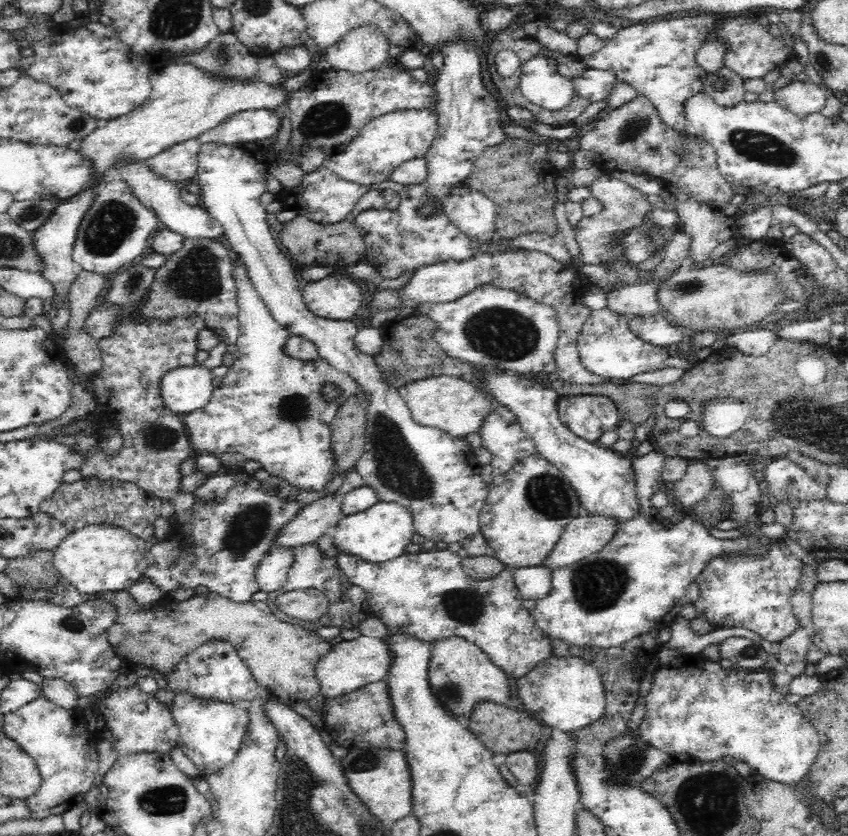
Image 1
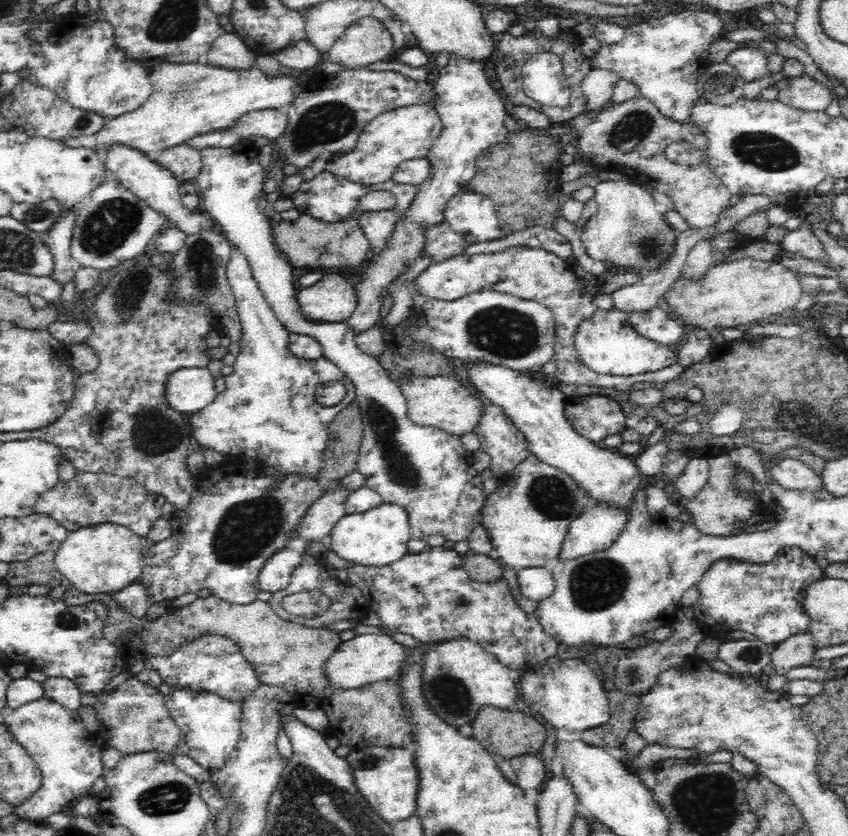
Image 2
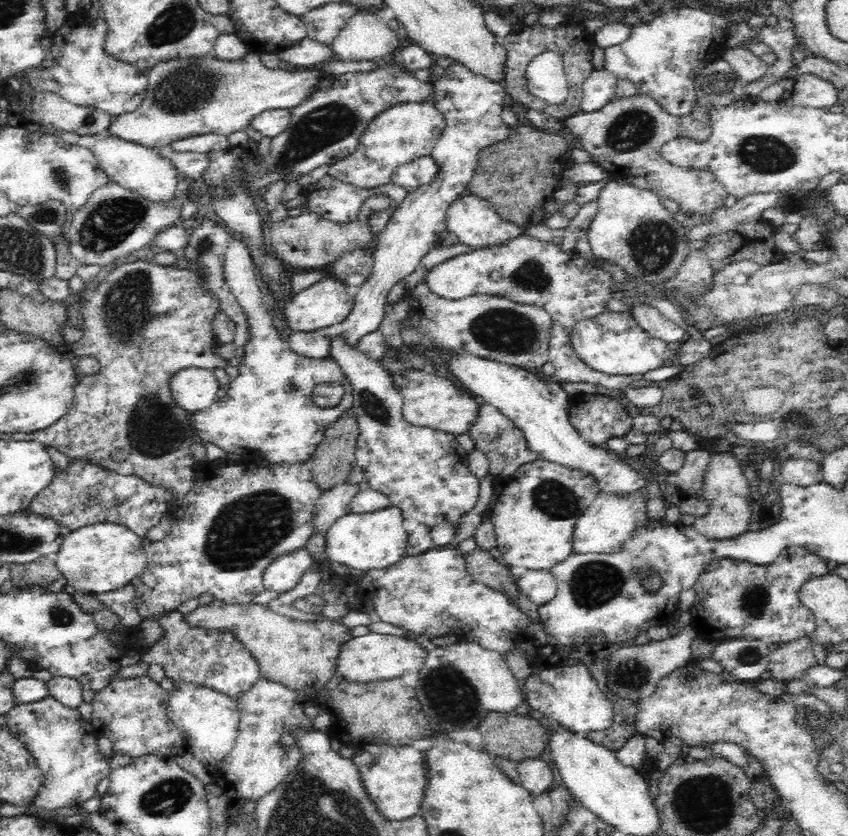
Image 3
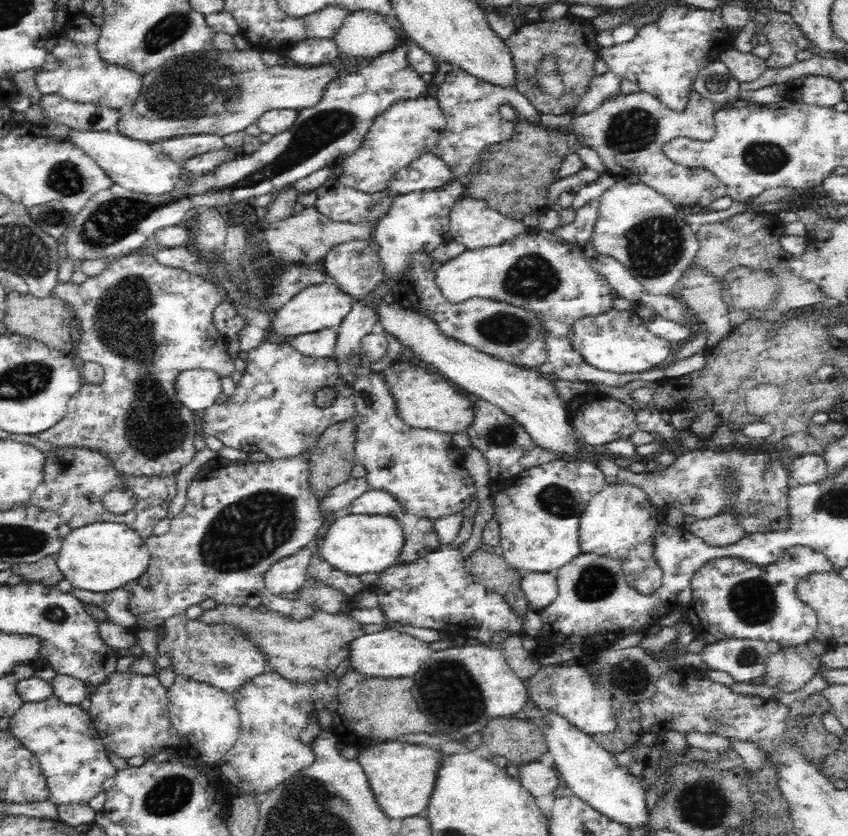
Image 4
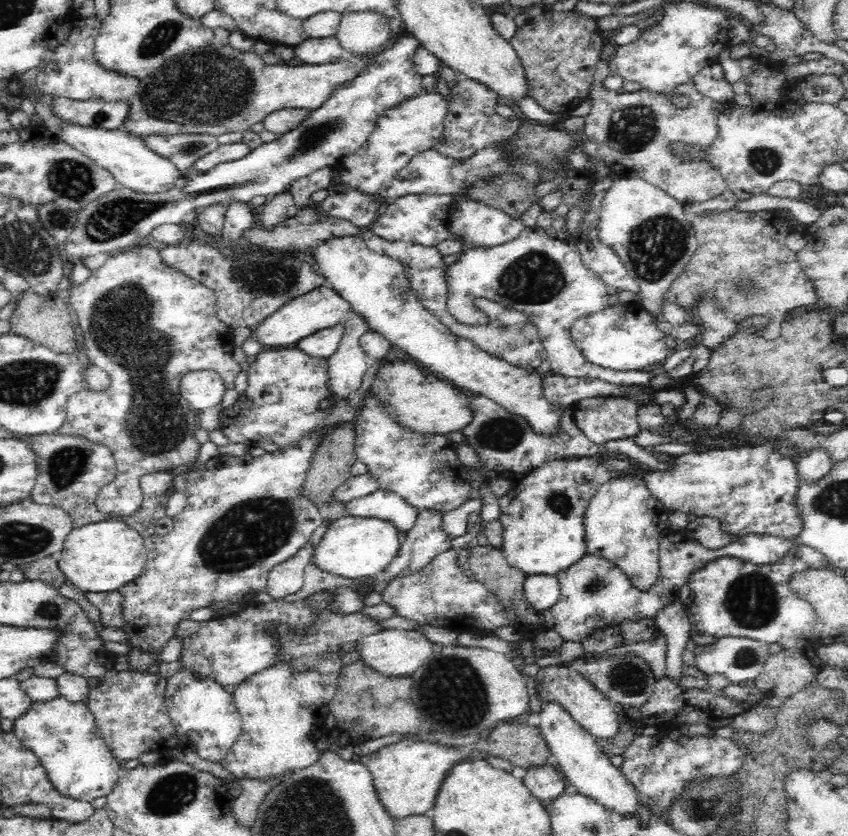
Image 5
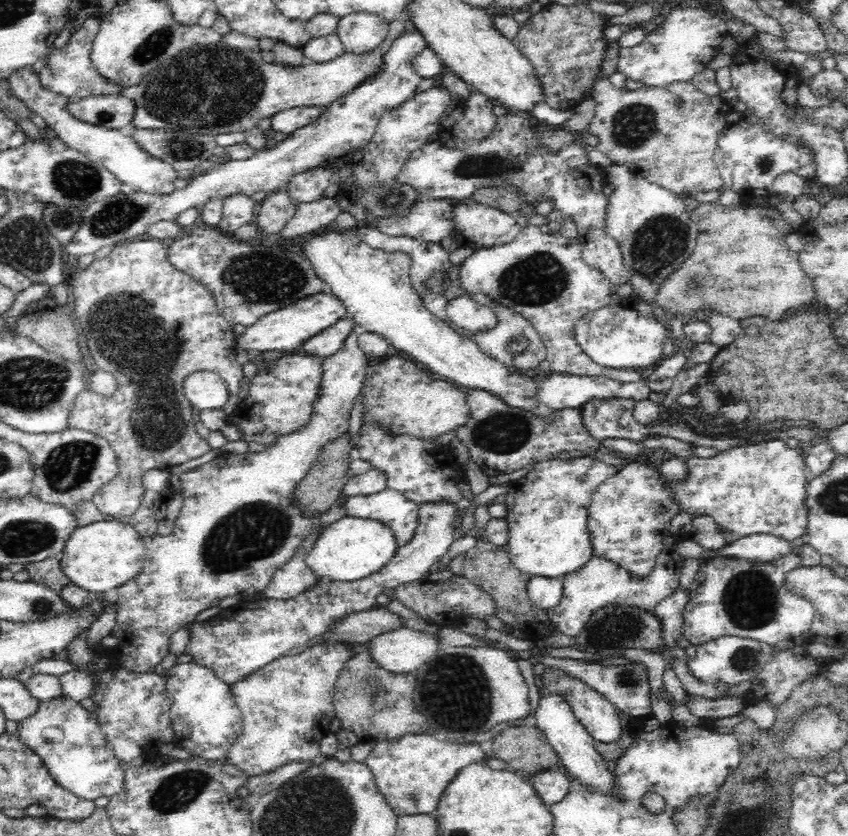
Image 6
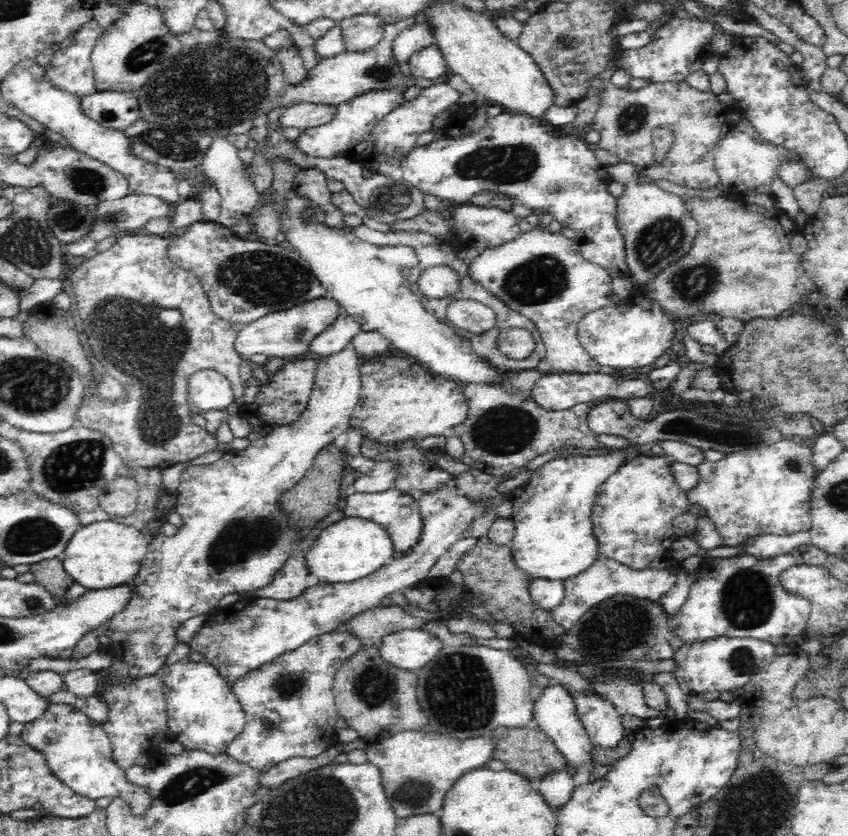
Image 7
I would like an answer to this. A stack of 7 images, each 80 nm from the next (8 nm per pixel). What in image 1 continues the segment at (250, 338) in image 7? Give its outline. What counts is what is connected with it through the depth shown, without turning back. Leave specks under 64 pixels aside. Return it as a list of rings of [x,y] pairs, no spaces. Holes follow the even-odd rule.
[[[332,272],[326,278],[307,283],[302,299],[314,317],[332,321],[354,320],[360,312],[364,294],[361,285],[344,278],[342,273]]]

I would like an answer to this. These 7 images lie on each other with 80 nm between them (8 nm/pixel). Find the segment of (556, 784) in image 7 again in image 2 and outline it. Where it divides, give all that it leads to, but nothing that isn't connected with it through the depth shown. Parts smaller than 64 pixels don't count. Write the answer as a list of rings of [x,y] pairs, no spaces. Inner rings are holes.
[[[526,754],[512,758],[510,764],[518,776],[518,786],[531,795],[538,788],[542,789],[549,780],[546,764],[538,755]]]

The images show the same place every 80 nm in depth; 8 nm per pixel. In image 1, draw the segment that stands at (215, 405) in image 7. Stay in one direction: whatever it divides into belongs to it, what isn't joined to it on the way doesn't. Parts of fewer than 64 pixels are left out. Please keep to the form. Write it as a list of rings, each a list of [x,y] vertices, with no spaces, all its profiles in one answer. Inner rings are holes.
[[[203,366],[175,369],[165,375],[160,392],[166,408],[183,416],[204,408],[216,389],[212,377]]]

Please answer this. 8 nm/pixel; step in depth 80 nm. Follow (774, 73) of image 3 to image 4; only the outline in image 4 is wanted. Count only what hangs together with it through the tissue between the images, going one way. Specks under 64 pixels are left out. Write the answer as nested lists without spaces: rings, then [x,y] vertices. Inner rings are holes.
[[[772,7],[759,8],[759,12],[768,18],[766,24],[760,25],[760,32],[766,36],[773,52],[765,60],[767,68],[783,67],[796,62],[796,54],[802,50],[814,51],[812,41],[802,32],[789,12],[782,12]]]

